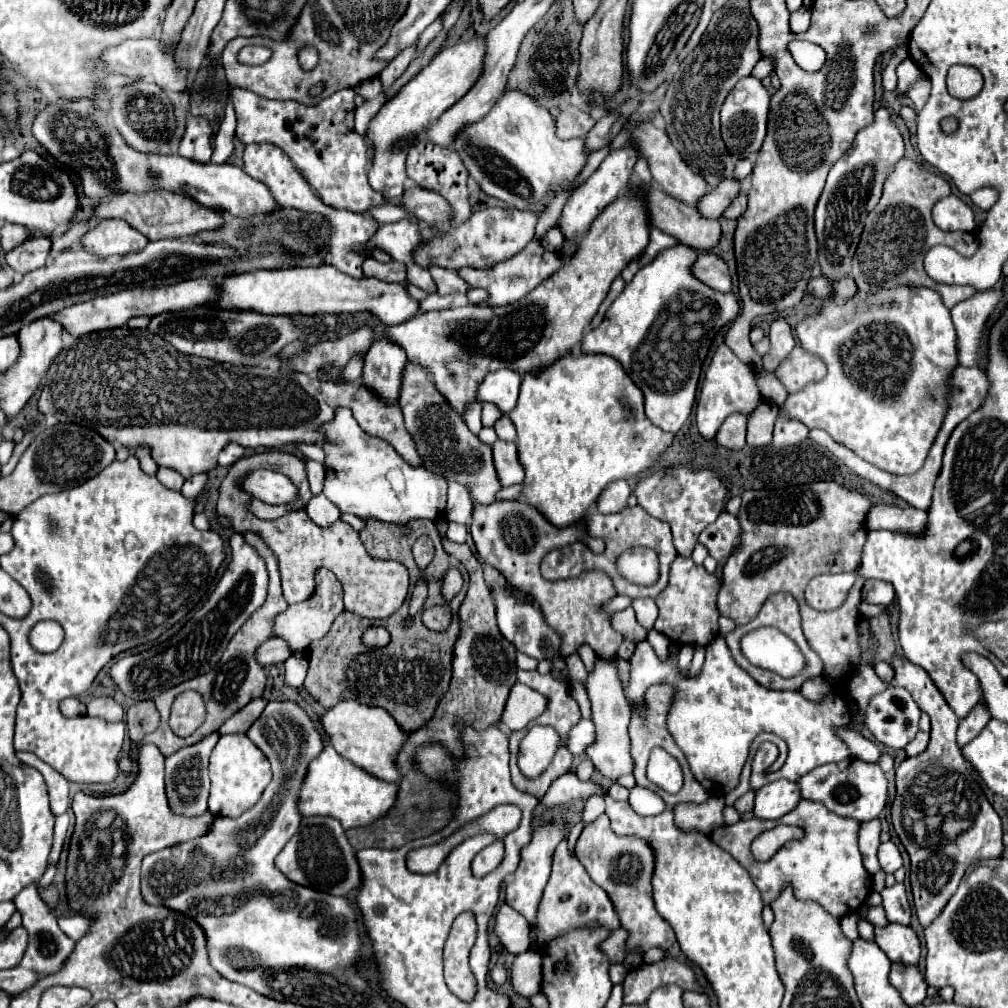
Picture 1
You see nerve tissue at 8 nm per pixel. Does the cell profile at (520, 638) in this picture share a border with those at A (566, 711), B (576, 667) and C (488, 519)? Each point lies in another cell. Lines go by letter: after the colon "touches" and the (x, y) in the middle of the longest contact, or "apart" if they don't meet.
A: touches (557, 677)
B: touches (566, 668)
C: touches (548, 625)

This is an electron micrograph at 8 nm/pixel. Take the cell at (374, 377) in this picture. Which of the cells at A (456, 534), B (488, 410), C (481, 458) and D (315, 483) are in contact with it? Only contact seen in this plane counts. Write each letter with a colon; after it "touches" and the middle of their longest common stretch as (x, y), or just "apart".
A: apart
B: apart
C: touches (401, 380)
D: apart

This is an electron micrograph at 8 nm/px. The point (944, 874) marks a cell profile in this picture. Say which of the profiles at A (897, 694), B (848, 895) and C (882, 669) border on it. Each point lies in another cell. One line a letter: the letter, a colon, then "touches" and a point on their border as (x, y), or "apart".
A: touches (909, 694)
B: apart
C: touches (893, 673)

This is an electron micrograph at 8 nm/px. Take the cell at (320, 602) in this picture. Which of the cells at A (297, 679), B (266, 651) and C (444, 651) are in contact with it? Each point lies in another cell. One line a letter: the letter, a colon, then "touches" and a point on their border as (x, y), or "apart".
A: touches (300, 650)
B: touches (284, 641)
C: touches (327, 631)

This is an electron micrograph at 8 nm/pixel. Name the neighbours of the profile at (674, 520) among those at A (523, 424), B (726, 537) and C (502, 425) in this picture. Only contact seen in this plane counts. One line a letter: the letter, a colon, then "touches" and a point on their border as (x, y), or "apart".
A: touches (643, 474)
B: touches (709, 524)
C: apart

